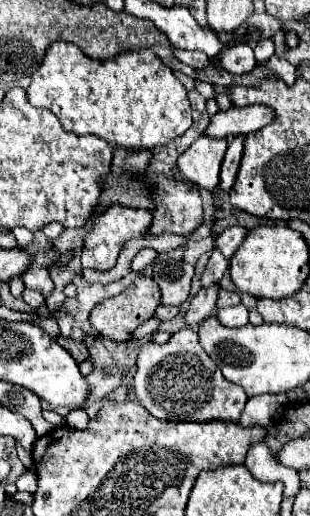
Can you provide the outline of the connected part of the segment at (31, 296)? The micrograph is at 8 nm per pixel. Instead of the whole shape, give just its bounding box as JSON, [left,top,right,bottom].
[21,289,45,309]

